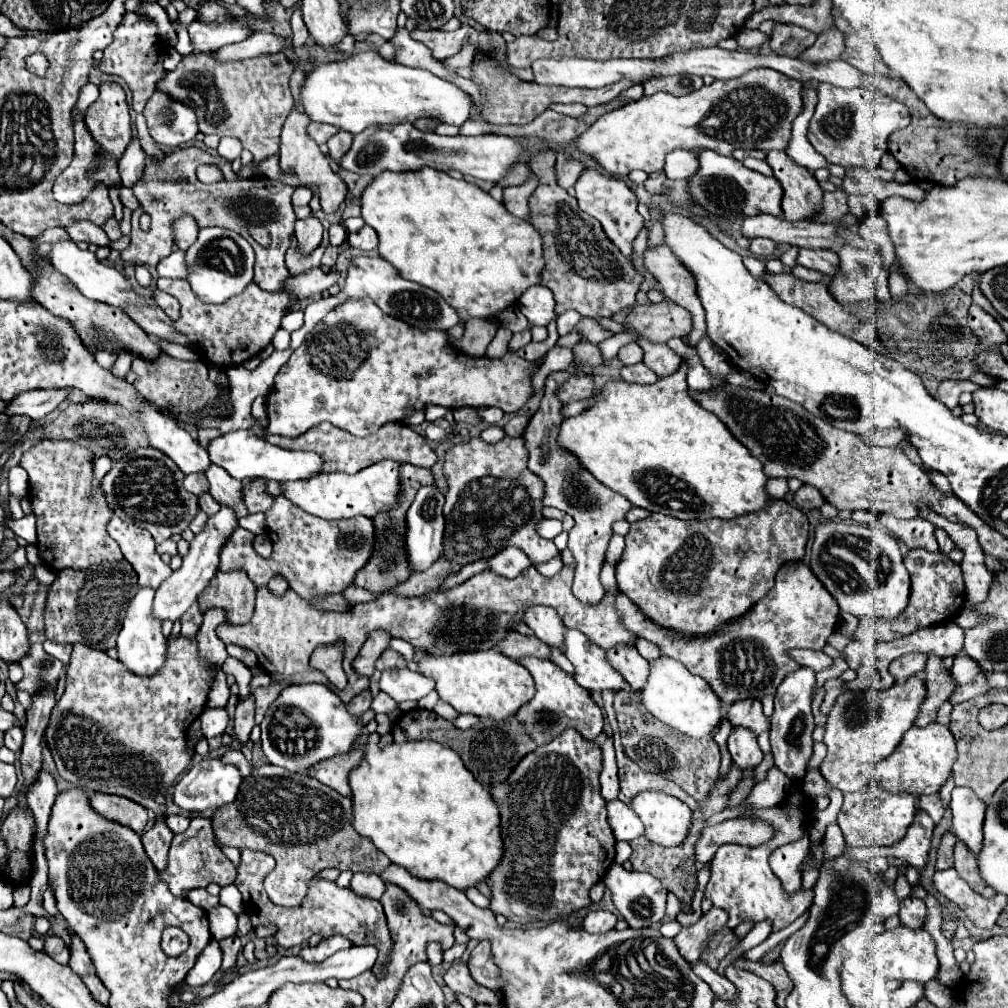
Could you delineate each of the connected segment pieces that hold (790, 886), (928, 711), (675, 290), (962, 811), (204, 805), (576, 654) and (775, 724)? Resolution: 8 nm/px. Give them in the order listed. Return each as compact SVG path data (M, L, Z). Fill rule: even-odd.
M805 830L804 836L797 843L779 847L769 857L771 869L779 877L787 893L795 893L801 889L801 863L807 853L809 853L809 836Z
M927 655L927 667L925 667L925 679L927 679L927 697L923 705L919 707L919 715L915 719L915 727L925 727L931 721L935 721L937 711L945 699L957 689L951 681L951 673L943 667L941 657Z
M667 245L645 251L645 269L653 273L655 279L661 283L663 295L667 299L691 311L693 333L687 335L687 341L691 347L697 347L697 343L705 335L705 313L697 297L697 285L693 275L679 263L679 259L673 255L673 251Z
M955 787L951 799L953 811L953 833L965 847L979 855L983 847L983 819L985 819L985 803L971 793L971 789Z
M203 759L197 765L193 765L183 779L177 783L175 793L173 793L173 801L175 805L179 805L185 811L205 811L205 809L217 809L221 805L231 803L237 797L241 785L241 773L239 769L235 769L235 765L223 763L219 759Z
M567 629L565 633L565 655L575 665L575 681L587 691L623 691L625 681L617 673L605 649L593 645L581 631Z
M797 669L789 673L775 693L775 713L771 717L771 751L775 759L775 767L785 773L789 779L803 779L807 771L807 763L813 755L813 713L811 713L811 689L815 685L815 671Z

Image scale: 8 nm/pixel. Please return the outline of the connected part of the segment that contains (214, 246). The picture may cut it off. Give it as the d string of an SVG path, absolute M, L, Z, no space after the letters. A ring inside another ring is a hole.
M207 227L199 229L199 239L187 251L187 265L189 265L189 285L191 289L207 303L225 303L227 299L239 295L251 281L253 281L253 263L255 253L253 247L235 231ZM223 255L227 261L223 261Z

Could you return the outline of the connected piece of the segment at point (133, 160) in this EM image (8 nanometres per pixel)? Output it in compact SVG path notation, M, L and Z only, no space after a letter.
M139 142L128 145L123 153L121 165L119 165L119 173L121 173L121 179L123 179L125 187L133 187L133 185L143 177L145 157L147 157L147 155L145 155Z

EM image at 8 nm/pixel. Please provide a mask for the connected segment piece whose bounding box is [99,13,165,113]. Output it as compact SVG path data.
M127 13L113 35L113 43L107 45L107 49L103 51L99 69L107 75L117 75L127 83L127 87L133 93L133 109L141 113L149 97L155 93L155 83L161 77L165 77L163 57L165 57L165 41L159 37L155 25L145 19L139 19L137 13Z

